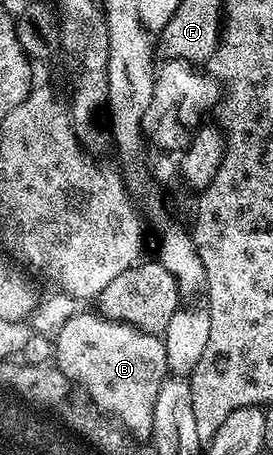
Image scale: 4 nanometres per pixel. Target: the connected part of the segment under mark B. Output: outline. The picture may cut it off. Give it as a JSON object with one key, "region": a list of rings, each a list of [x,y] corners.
{"region":[[[79,311],[68,319],[60,333],[53,338],[53,364],[62,369],[67,379],[78,385],[94,400],[95,410],[109,415],[117,421],[131,438],[149,438],[153,431],[153,408],[160,392],[162,382],[168,377],[165,359],[165,343],[156,333],[145,333],[127,321],[113,321],[103,317],[101,312],[85,313]]]}

